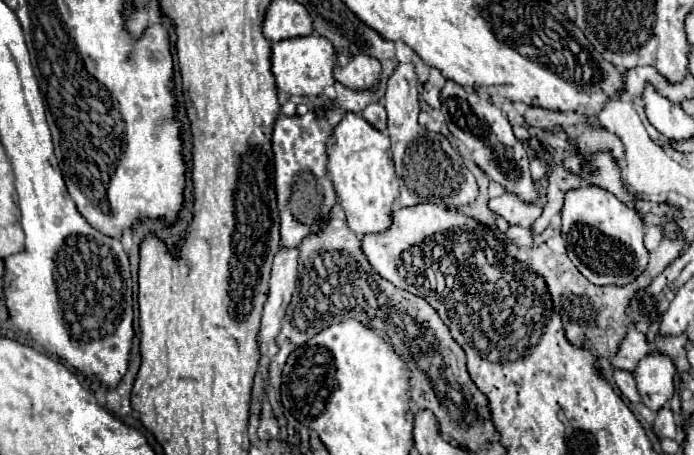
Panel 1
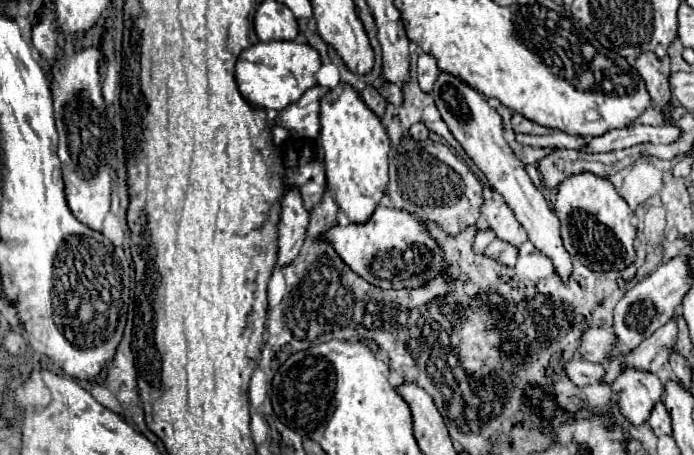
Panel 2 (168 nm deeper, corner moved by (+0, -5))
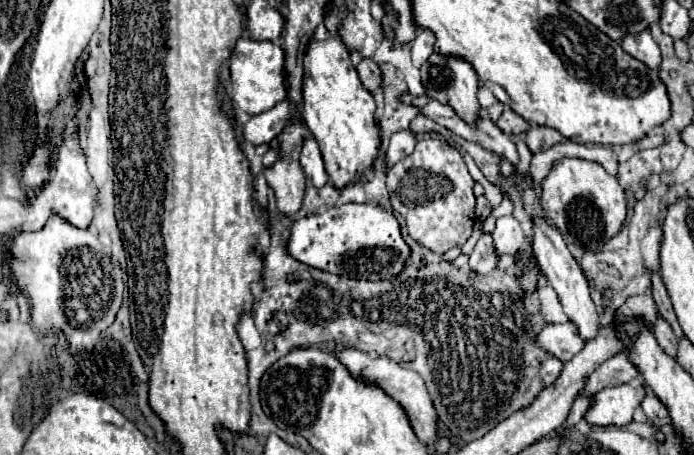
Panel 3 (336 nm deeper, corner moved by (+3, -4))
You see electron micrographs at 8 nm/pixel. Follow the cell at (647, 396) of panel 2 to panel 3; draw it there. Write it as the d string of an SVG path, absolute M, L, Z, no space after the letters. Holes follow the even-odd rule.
M629 384L607 388L593 396L593 406L589 406L585 420L595 426L625 426L633 420L633 410L641 404L643 390Z

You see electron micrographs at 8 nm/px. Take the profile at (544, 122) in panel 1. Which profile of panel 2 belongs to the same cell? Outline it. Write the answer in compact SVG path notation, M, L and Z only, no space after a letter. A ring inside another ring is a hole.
M514 113L514 117L512 117L512 127L514 127L516 133L530 133L530 135L546 135L546 133L552 131L552 129L548 129L548 127L542 127L542 125L526 119L526 117L520 115L520 113Z

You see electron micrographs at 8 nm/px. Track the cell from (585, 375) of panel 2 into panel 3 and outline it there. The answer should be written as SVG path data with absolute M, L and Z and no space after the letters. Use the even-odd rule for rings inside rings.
M547 356L547 358L543 360L543 364L541 364L541 370L539 370L541 382L543 382L545 386L547 386L547 384L553 384L553 380L557 380L561 368L563 368L563 362L561 362L561 360L557 360L555 356Z

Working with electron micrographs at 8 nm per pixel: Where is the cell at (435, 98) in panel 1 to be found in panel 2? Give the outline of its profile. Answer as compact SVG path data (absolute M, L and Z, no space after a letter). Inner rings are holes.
M420 55L420 59L418 59L418 83L420 83L420 89L424 91L424 93L430 93L432 91L432 87L434 87L434 83L436 83L436 79L438 79L438 67L436 67L436 61L434 61L434 57L430 57L430 55Z

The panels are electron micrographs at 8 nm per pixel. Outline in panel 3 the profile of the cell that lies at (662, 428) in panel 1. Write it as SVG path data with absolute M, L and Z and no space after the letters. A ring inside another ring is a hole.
M649 390L647 394L645 394L645 398L643 398L643 402L641 402L641 408L645 410L645 414L651 418L651 422L653 424L657 424L657 426L661 426L661 424L665 424L665 422L669 422L669 410L665 408L665 404Z

